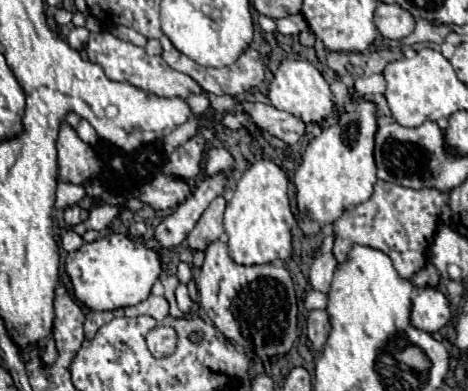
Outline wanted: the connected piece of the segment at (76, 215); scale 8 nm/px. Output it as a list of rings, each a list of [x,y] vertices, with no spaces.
[[[70,206],[64,210],[64,220],[68,226],[76,226],[88,220],[88,210],[80,208],[80,206]]]

